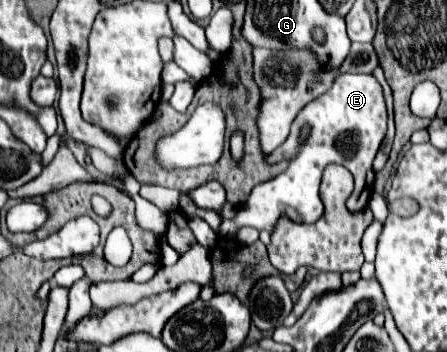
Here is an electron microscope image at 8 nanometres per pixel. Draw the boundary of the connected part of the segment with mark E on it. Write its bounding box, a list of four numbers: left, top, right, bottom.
[221,74,388,236]

